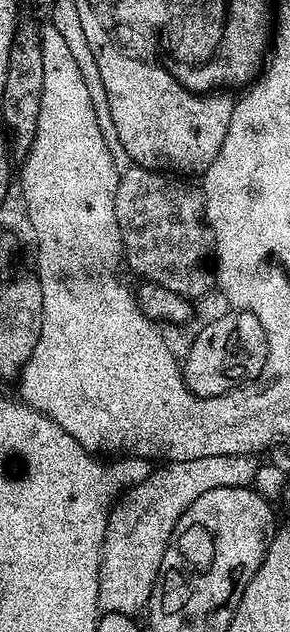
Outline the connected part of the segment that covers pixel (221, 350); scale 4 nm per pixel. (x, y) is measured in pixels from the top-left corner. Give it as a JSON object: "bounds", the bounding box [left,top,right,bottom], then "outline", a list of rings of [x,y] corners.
{"bounds":[181,310,268,398],"outline":[[[237,310],[227,311],[227,316],[218,316],[198,332],[198,337],[186,352],[186,364],[181,365],[182,379],[192,394],[203,398],[225,396],[255,380],[266,361],[268,342],[264,326],[252,314]]]}

